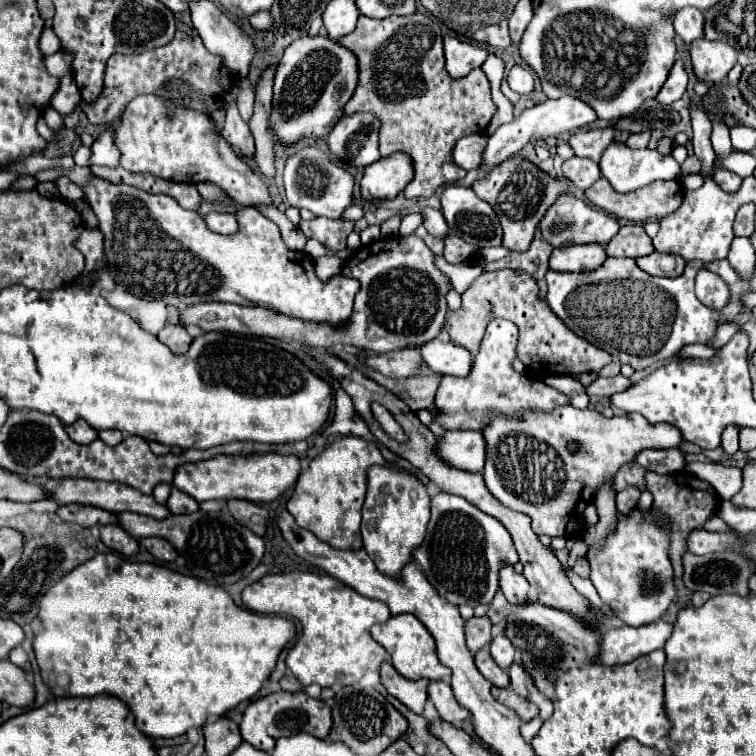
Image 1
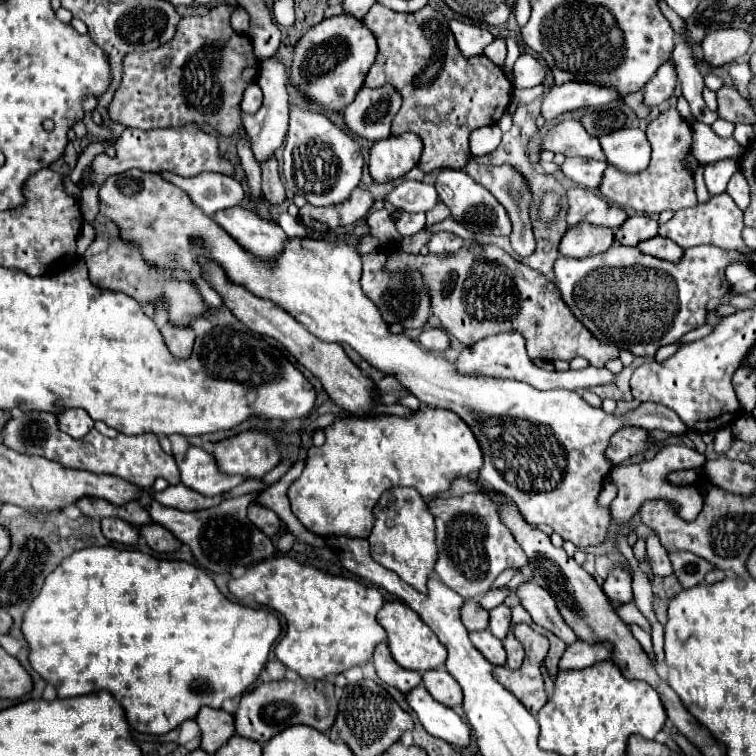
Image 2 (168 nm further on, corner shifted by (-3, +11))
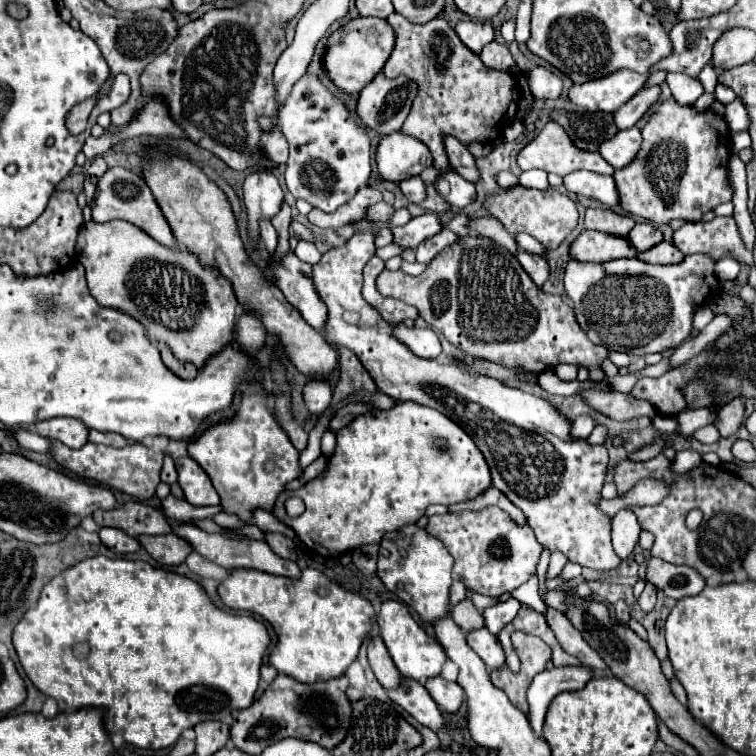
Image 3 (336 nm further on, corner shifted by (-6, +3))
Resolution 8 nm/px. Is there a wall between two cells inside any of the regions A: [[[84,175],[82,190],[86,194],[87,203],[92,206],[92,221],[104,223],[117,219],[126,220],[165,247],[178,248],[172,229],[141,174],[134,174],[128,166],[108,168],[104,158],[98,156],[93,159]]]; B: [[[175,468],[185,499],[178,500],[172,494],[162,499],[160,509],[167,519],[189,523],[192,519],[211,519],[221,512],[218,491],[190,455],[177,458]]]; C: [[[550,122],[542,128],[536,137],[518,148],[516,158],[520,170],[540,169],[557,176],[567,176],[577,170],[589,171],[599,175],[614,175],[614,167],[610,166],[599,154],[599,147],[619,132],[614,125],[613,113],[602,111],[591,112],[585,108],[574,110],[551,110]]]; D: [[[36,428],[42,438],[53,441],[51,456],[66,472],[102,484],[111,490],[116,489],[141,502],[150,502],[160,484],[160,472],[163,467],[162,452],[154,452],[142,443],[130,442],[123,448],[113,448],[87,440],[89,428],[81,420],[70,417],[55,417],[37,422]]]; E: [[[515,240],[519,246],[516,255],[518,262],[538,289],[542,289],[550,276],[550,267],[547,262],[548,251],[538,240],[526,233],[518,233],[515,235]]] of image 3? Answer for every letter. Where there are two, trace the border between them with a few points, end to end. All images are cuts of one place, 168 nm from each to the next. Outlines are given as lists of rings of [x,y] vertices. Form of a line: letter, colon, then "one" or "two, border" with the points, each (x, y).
A: two, border (108, 168), (95, 183), (91, 204)
B: two, border (184, 499), (196, 506), (219, 505)
C: two, border (550, 121), (556, 122), (577, 147), (585, 151), (598, 151)
D: two, border (88, 440), (82, 447), (78, 448), (71, 448), (56, 440), (53, 441)
E: two, border (519, 249), (521, 248), (530, 253), (540, 255), (546, 259)

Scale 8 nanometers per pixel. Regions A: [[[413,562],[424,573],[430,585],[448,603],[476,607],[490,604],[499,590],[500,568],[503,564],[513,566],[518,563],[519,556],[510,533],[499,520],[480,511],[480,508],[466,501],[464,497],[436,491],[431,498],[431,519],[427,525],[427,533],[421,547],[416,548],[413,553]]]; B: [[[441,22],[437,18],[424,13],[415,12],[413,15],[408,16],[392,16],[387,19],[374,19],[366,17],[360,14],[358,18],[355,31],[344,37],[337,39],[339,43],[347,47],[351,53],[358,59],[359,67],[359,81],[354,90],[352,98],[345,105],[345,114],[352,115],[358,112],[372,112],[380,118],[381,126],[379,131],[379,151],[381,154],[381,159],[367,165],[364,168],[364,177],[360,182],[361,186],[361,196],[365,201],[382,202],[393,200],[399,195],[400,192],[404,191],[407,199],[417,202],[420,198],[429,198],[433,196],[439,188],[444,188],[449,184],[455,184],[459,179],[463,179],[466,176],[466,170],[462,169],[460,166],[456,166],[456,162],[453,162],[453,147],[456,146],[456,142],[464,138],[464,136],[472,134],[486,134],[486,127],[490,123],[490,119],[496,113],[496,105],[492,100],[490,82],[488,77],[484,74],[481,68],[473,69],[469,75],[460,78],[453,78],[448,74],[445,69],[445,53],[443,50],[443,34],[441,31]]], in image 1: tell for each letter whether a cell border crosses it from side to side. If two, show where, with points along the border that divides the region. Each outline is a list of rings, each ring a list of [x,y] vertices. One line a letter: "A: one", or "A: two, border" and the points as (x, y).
A: one
B: two, border (381, 156), (400, 151), (411, 159), (413, 176), (404, 190)

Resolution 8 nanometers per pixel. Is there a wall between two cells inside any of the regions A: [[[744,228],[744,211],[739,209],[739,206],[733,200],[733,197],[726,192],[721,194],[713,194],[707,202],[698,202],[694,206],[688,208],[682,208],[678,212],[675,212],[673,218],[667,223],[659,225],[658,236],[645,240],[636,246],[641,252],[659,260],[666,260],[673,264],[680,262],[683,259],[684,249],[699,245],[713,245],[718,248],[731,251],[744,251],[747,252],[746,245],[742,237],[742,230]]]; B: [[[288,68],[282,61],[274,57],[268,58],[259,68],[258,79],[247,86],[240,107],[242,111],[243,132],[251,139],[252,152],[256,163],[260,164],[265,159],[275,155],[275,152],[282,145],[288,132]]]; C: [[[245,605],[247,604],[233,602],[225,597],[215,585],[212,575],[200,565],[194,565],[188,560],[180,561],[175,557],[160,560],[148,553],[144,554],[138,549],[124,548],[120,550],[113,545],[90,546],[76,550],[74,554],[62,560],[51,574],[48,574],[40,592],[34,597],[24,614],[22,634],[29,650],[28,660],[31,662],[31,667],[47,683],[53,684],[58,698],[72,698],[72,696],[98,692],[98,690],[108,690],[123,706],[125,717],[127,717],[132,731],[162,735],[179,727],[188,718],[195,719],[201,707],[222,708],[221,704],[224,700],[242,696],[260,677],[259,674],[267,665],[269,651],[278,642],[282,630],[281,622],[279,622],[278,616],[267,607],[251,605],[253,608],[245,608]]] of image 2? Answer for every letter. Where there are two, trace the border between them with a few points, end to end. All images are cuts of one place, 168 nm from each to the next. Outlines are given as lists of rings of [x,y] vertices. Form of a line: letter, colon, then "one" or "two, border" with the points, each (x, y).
A: two, border (658, 236), (670, 238), (684, 248)
B: two, border (256, 80), (262, 91), (262, 103), (253, 113), (242, 111)
C: one

